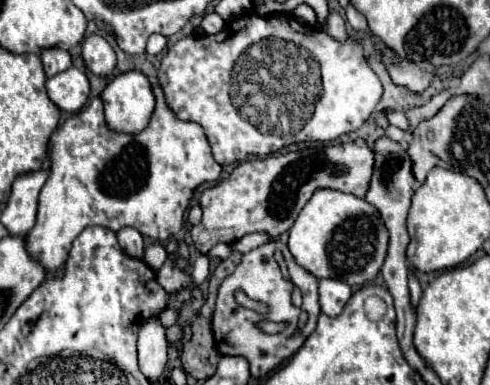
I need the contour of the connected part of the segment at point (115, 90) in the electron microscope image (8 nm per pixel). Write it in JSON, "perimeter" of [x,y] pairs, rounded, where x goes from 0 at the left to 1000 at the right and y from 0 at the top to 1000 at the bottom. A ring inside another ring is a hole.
{"perimeter":[[[276,182],[235,197],[206,239],[206,260],[218,332],[247,348],[284,348],[284,338],[296,338],[316,275],[304,208]]]}

